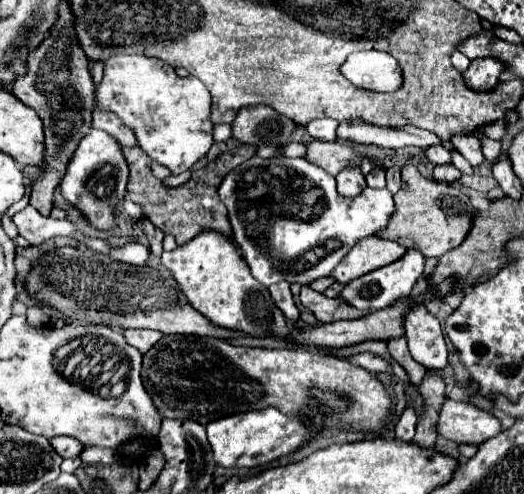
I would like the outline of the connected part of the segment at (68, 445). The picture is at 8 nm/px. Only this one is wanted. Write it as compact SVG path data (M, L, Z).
M56 436L50 440L50 444L62 458L76 458L84 448L78 440L72 440L70 436Z

